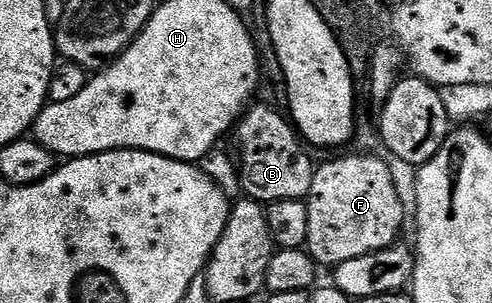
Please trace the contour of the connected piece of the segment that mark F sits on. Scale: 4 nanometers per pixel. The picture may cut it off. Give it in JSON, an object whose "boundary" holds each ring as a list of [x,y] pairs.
{"boundary":[[[353,154],[350,158],[337,158],[334,162],[325,162],[313,171],[311,188],[307,199],[309,207],[309,241],[307,253],[318,267],[335,268],[340,262],[355,260],[359,256],[374,254],[394,245],[401,234],[401,225],[405,222],[405,206],[401,203],[401,194],[397,191],[397,182],[393,179],[393,170],[381,158],[372,158],[369,154]]]}

